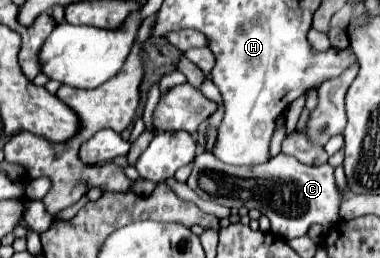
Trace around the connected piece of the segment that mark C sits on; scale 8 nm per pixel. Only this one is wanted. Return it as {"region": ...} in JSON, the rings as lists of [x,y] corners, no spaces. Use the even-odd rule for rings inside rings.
{"region":[[[198,154],[194,170],[186,182],[200,198],[218,202],[228,208],[246,206],[268,212],[272,232],[284,240],[304,236],[312,224],[326,228],[336,224],[340,204],[344,200],[342,190],[334,180],[334,168],[330,164],[306,166],[292,156],[278,154],[270,162],[260,166],[230,166],[220,162],[214,154]]]}

